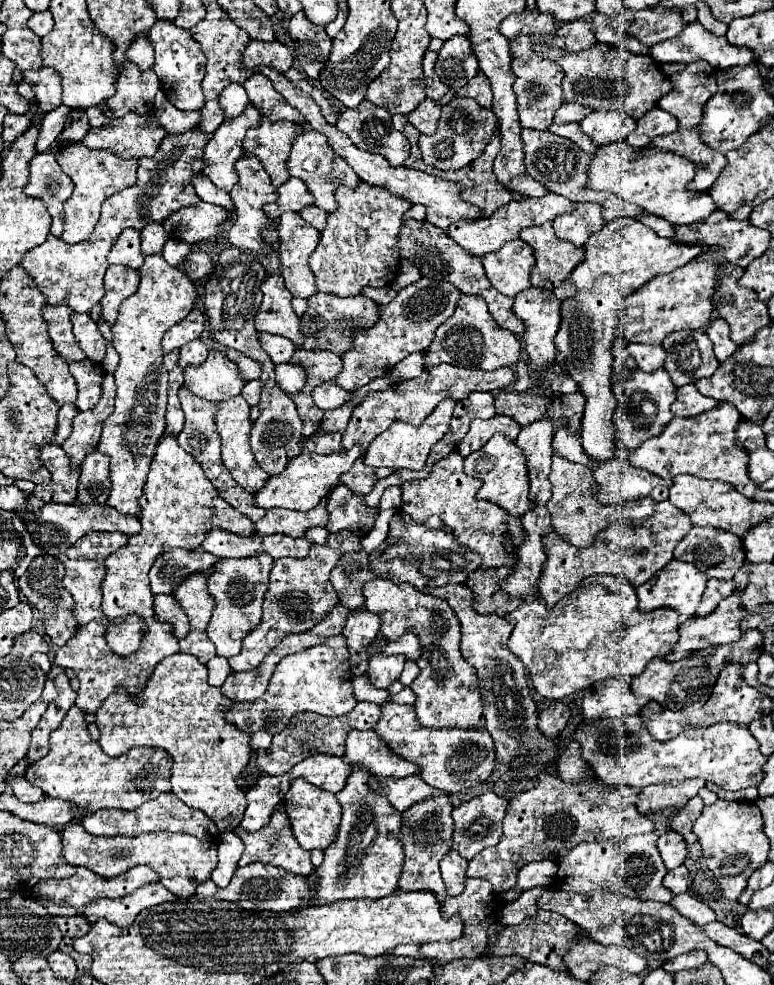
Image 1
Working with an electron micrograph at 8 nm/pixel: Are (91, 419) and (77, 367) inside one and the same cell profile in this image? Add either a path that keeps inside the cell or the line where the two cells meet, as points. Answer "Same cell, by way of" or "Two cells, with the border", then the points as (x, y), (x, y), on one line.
Two cells, with the border (79, 411), (91, 410), (92, 408), (94, 408), (96, 404), (98, 404), (99, 397), (101, 397), (102, 393), (102, 382), (105, 373)

